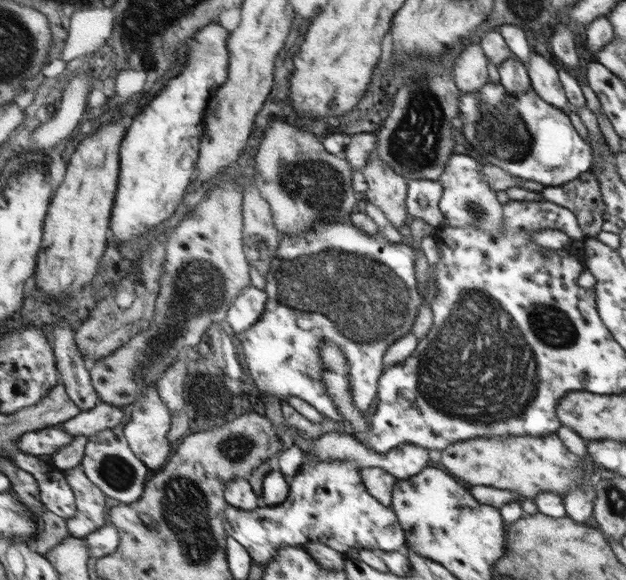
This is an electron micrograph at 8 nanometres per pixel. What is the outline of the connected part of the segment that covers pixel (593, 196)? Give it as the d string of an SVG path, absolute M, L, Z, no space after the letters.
M590 170L560 186L543 187L538 193L544 201L571 209L575 213L581 238L595 237L601 231L601 214L605 212L605 206L598 181Z

